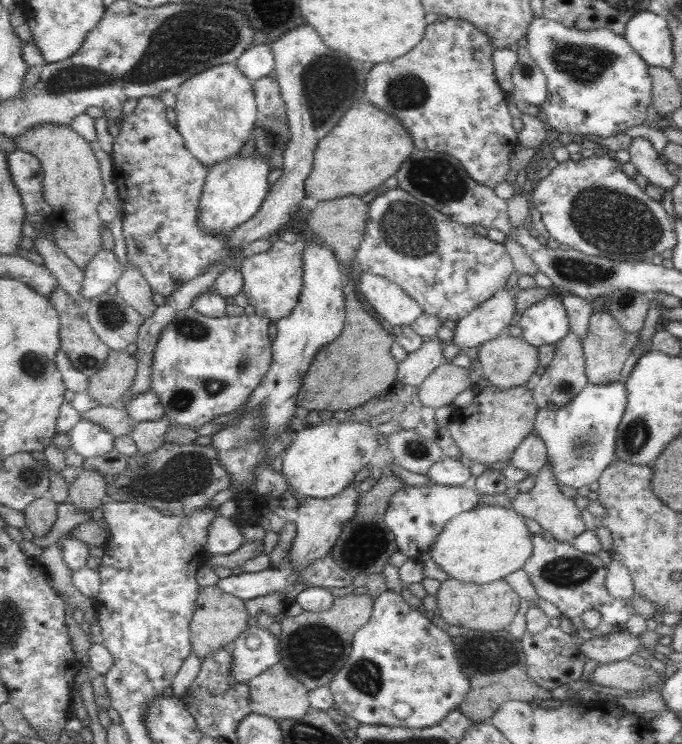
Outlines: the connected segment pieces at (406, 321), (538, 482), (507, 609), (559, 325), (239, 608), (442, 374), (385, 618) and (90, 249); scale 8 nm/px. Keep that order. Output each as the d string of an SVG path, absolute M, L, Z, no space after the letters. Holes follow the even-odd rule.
M376 273L359 274L359 291L374 310L392 326L411 326L424 308L401 285Z
M547 462L541 467L539 476L535 478L534 487L528 493L521 494L517 500L513 500L513 507L511 508L526 518L537 521L542 530L547 530L555 540L571 542L580 532L585 530L585 525L583 525L583 521L581 520L580 510L576 508L573 499L566 498L560 492L560 485L557 479L551 475L551 468L549 468ZM519 500L523 504L519 504Z
M453 577L442 582L436 594L438 614L448 625L467 627L471 630L500 632L511 626L521 610L521 597L506 579L487 584L466 583Z
M560 296L533 303L522 314L518 326L522 330L521 336L536 347L556 343L570 332Z
M219 585L202 587L200 589L200 595L197 600L197 606L196 610L194 611L192 622L193 651L195 651L195 653L199 653L201 657L205 658L215 655L215 653L219 652L219 650L225 646L231 646L232 643L239 636L241 636L245 630L247 630L249 624L253 622L245 602L245 599L223 591L223 589L219 588Z
M446 363L439 366L419 387L420 400L433 409L452 406L459 394L473 388L473 383L474 377L467 369Z
M389 590L375 598L372 618L356 632L348 663L335 675L330 687L336 708L359 723L427 728L441 723L451 711L456 711L468 699L472 684L465 675L460 656L457 656L457 645L445 627L433 624L425 614L421 614L420 608L411 608L400 593ZM396 702L411 706L409 717L395 718L393 706Z
M43 123L41 126L33 127L33 130L25 132L24 135L13 138L13 140L18 149L33 153L33 156L37 156L42 163L45 172L45 199L49 201L49 204L53 205L53 210L59 212L55 216L57 216L57 222L60 222L61 227L55 228L53 231L55 242L69 258L72 258L85 271L91 259L103 249L100 230L101 227L107 227L98 212L101 201L105 199L105 186L103 185L103 178L101 178L99 160L93 154L91 144L69 125L57 123Z

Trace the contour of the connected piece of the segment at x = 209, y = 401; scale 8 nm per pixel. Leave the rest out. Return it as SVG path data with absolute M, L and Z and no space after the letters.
M192 306L177 311L173 322L165 326L161 339L154 351L151 375L151 389L160 397L165 410L165 423L173 429L176 427L189 428L197 431L201 426L209 424L217 416L231 414L243 409L253 392L261 385L273 365L273 349L269 326L272 319L265 316L205 316Z

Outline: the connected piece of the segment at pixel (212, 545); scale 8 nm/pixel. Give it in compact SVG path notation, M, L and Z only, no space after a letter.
M219 516L209 526L209 540L205 551L210 556L219 553L231 554L245 543L241 526L232 517Z

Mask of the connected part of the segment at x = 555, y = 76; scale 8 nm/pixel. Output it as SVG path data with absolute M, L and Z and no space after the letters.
M547 17L534 18L530 25L525 52L541 67L545 75L547 96L540 104L546 126L557 132L581 136L583 145L593 140L623 133L626 128L642 124L645 110L651 102L651 81L648 65L629 46L622 35L615 35L605 28L579 30L568 28Z

